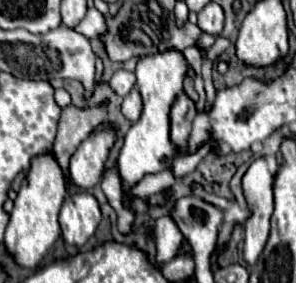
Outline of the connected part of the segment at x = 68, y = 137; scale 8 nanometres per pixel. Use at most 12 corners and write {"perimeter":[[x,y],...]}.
{"perimeter":[[67,106],[53,158],[71,186],[69,158],[105,118],[105,106]]}

